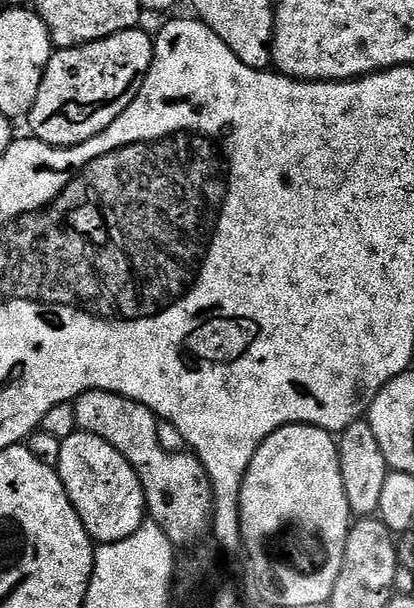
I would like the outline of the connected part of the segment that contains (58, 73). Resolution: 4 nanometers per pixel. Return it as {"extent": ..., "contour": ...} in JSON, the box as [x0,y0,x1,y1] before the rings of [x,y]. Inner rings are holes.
{"extent":[28,27,154,145],"contour":[[[139,27],[108,35],[87,45],[50,54],[36,103],[28,114],[29,132],[43,145],[79,145],[112,127],[136,99],[152,67],[154,37]]]}

